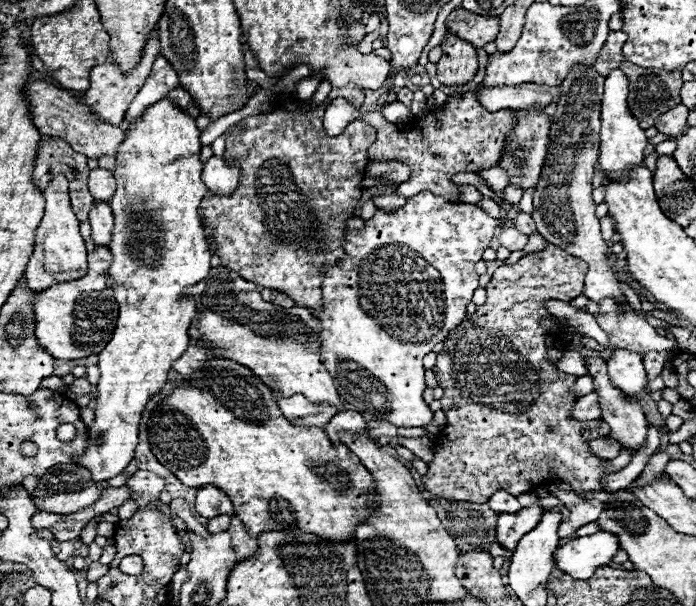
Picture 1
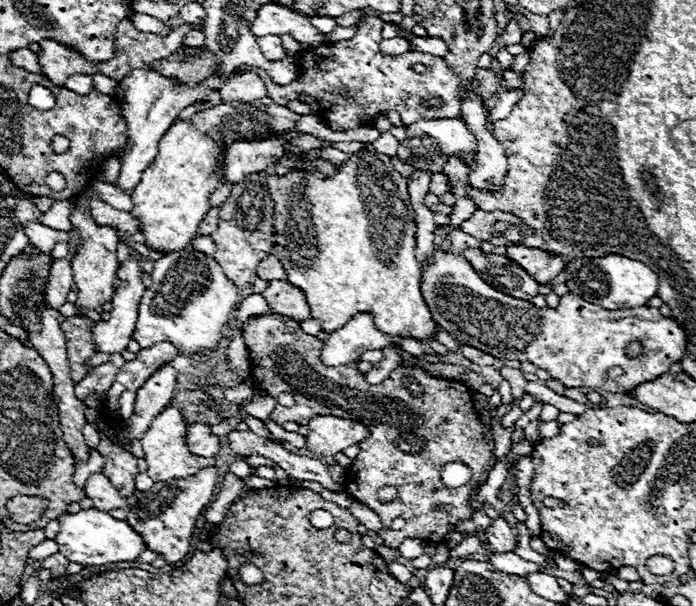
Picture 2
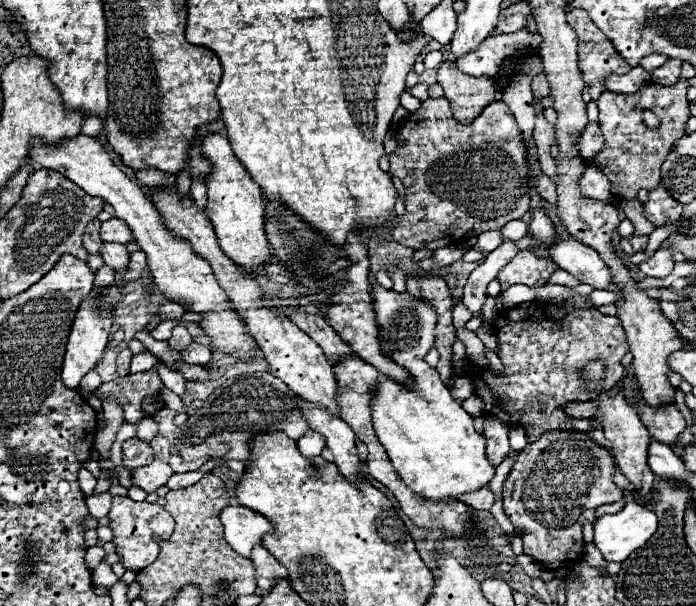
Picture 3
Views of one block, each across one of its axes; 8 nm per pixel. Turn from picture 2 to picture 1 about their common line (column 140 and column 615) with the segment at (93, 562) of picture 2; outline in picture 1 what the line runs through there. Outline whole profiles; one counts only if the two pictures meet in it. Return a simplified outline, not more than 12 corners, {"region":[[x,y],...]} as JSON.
{"region":[[596,532],[558,546],[562,574],[588,580],[620,546]]}

